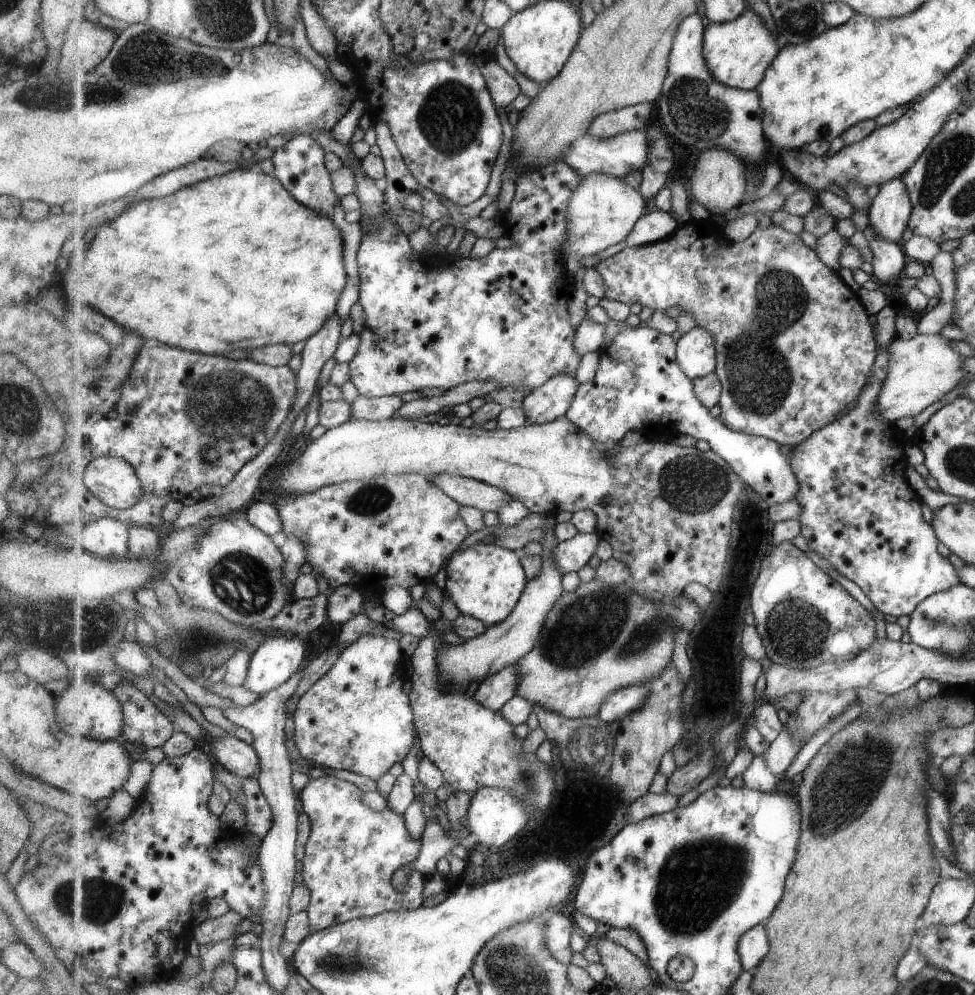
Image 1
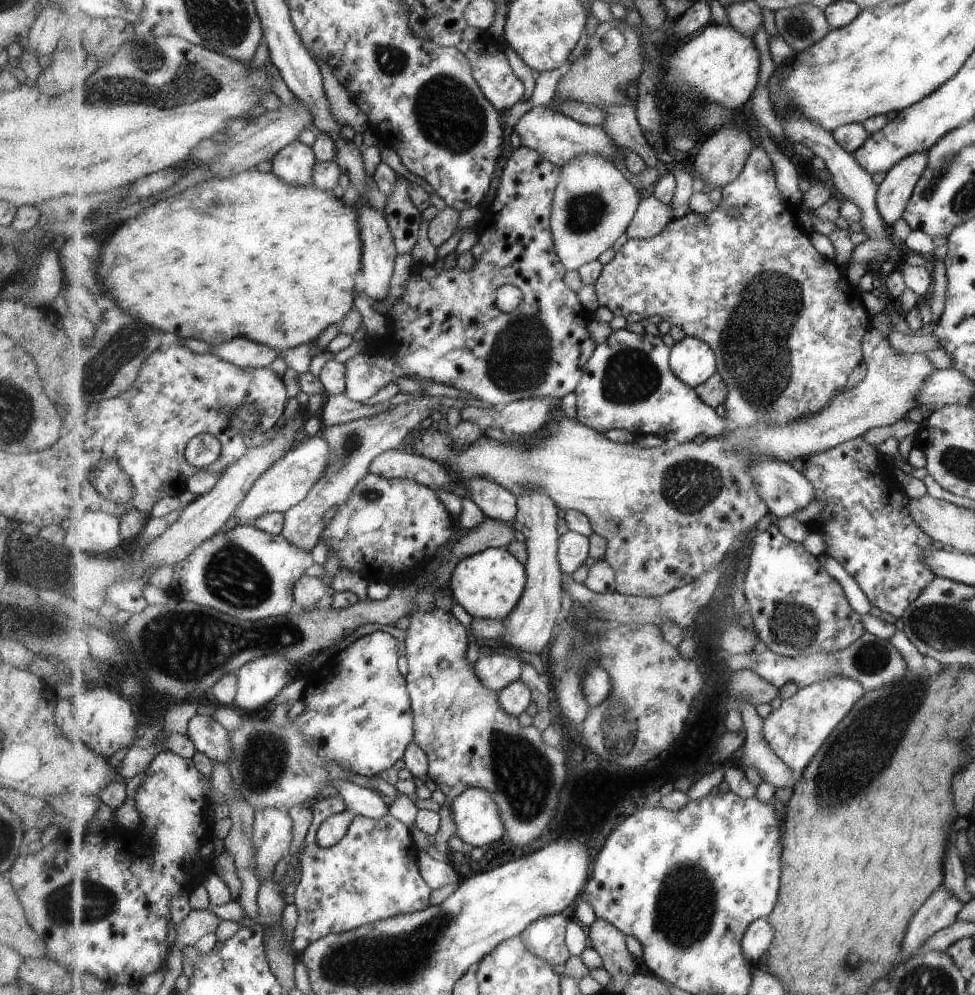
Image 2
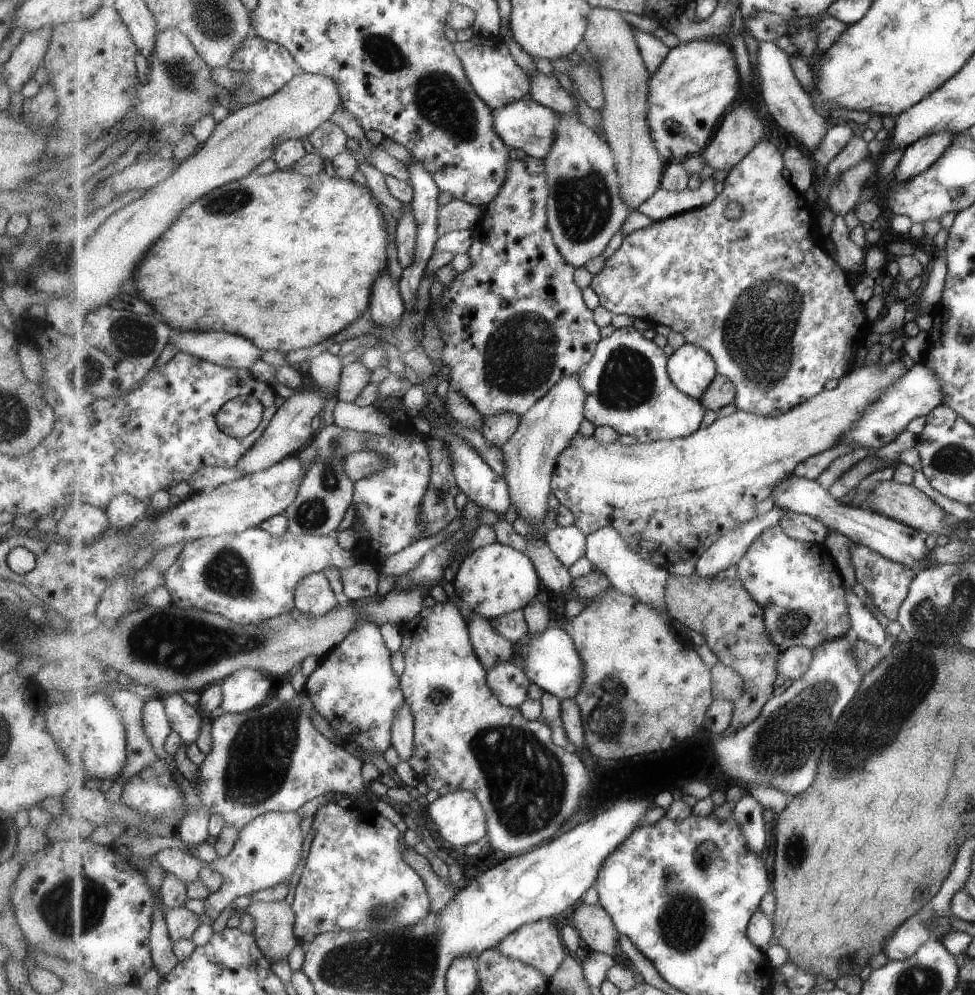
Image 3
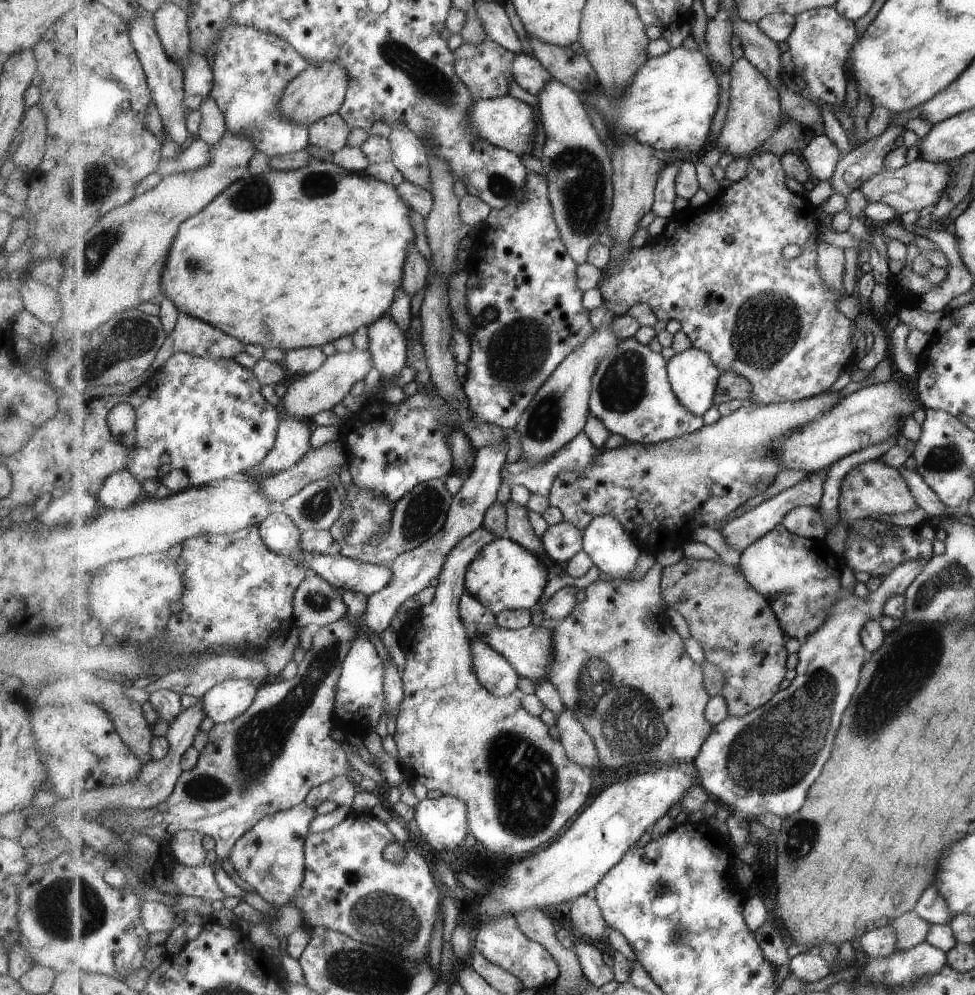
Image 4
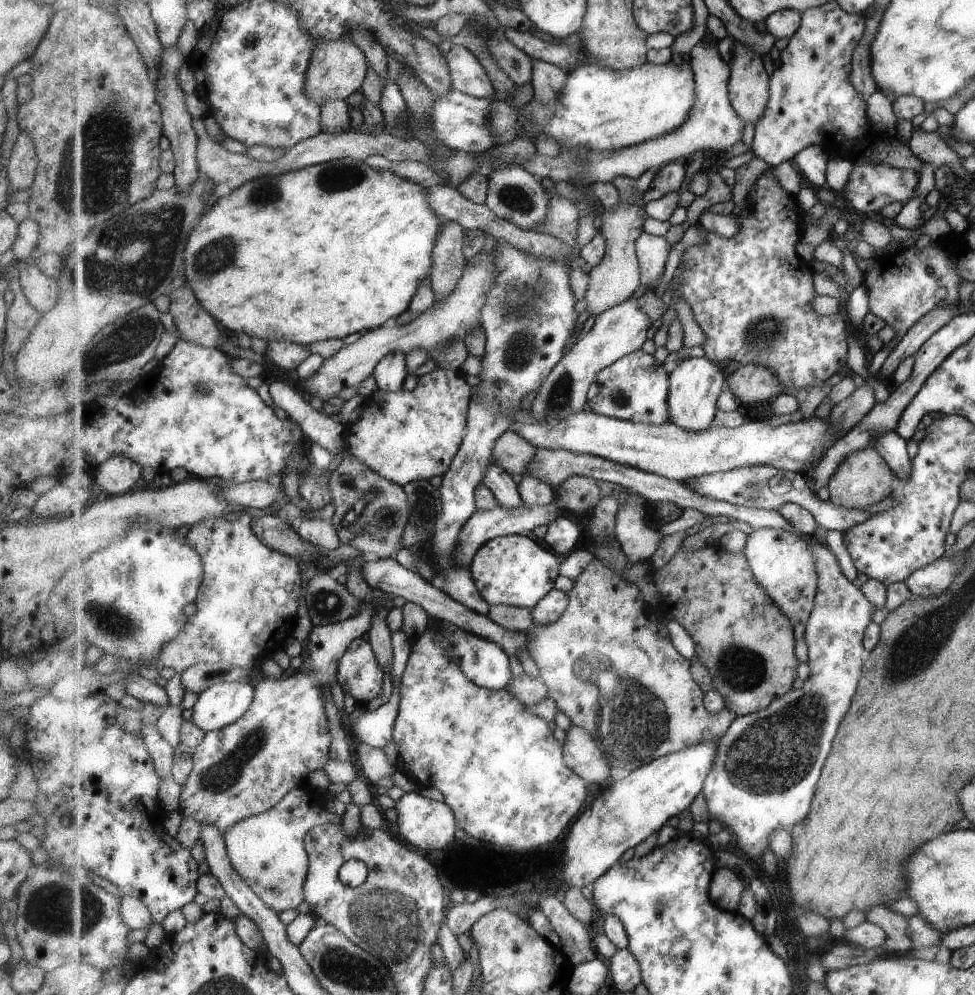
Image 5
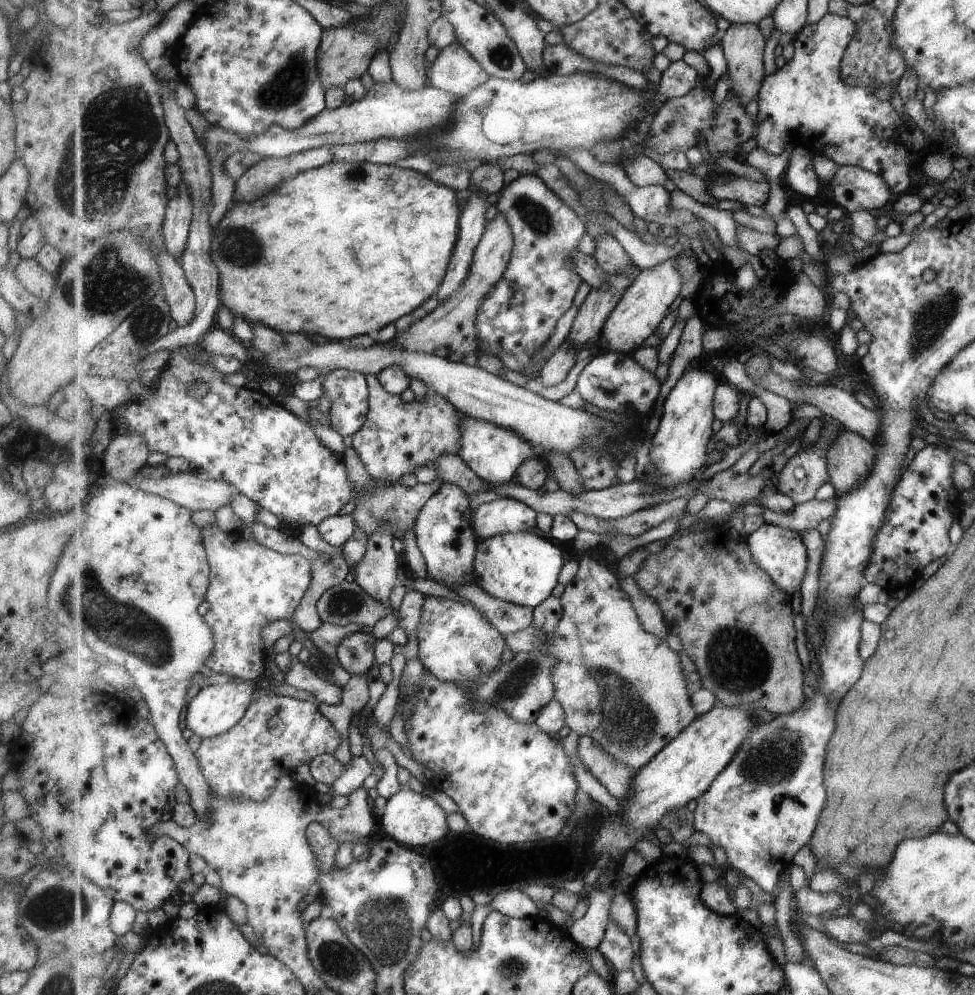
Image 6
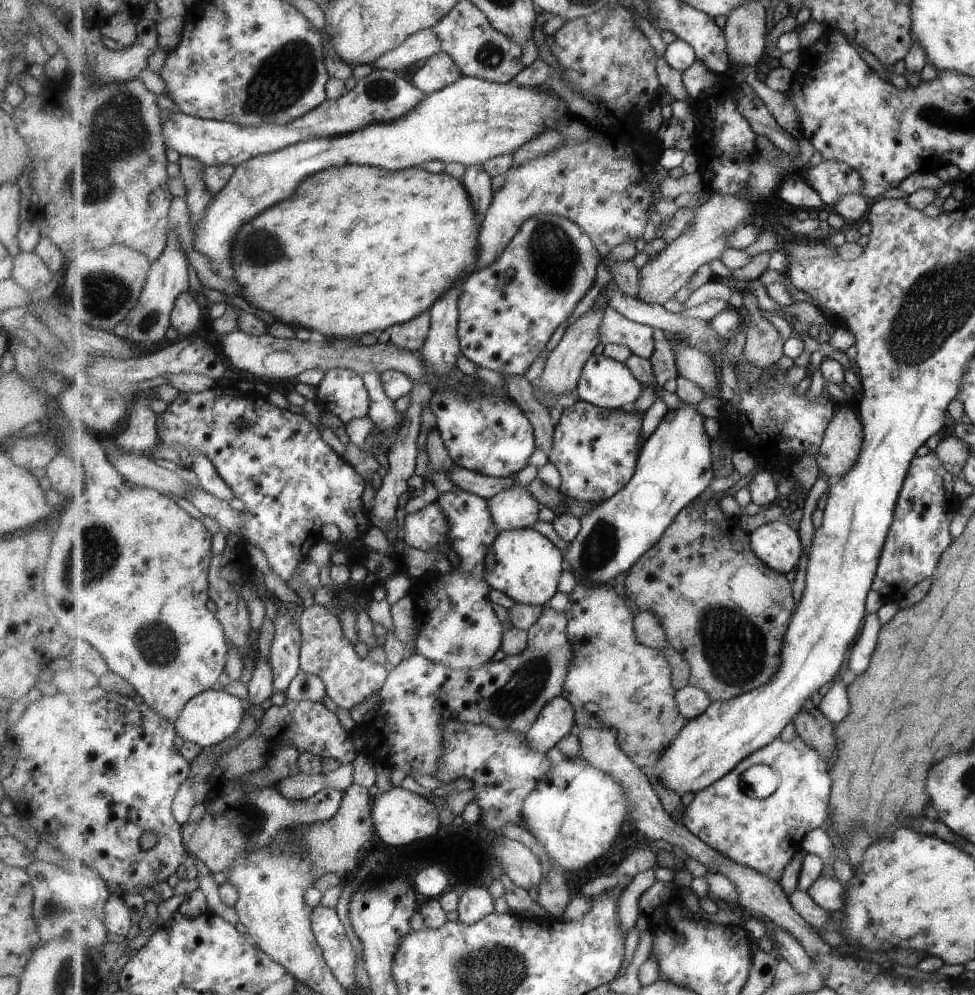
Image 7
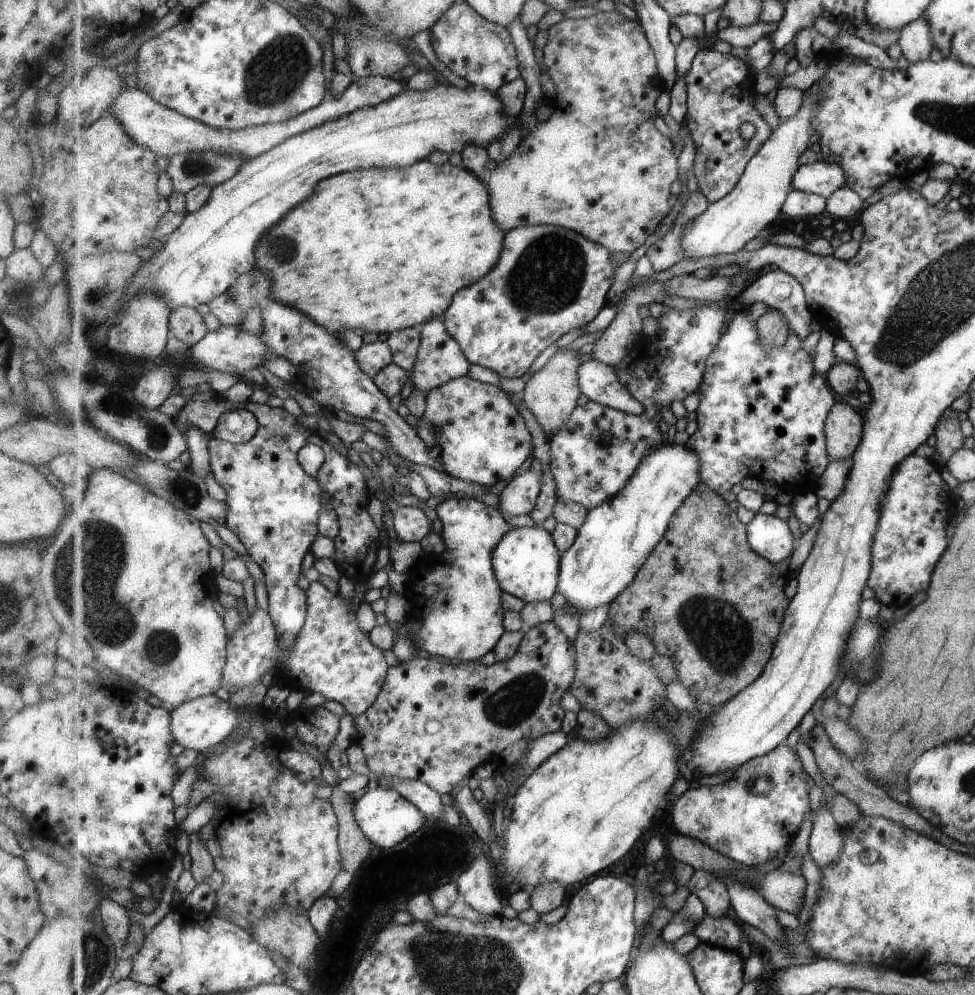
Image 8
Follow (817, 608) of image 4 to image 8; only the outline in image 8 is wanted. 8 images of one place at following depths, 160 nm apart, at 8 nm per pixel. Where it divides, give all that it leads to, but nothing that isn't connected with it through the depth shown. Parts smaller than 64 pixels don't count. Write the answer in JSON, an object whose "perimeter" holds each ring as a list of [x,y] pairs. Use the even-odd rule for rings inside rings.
{"perimeter":[[[757,513],[747,525],[749,542],[773,564],[789,559],[795,552],[797,541],[788,520]]]}

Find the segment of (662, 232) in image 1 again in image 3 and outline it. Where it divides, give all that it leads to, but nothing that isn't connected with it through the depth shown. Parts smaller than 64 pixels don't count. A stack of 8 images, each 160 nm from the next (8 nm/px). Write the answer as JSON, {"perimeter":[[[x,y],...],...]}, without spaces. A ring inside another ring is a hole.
{"perimeter":[[[708,177],[701,181],[698,188],[691,191],[685,189],[674,192],[661,187],[638,212],[654,221],[665,220],[689,210],[705,208],[713,203],[717,196],[715,184],[712,178]]]}

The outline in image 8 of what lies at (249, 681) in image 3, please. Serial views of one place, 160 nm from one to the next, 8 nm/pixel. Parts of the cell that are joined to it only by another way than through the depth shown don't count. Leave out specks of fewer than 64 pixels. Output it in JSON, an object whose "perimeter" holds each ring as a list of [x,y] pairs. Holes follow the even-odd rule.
{"perimeter":[[[215,695],[199,697],[181,704],[172,712],[172,731],[176,742],[185,749],[204,751],[222,743],[233,734],[240,723],[236,707],[231,706],[228,700],[222,700]]]}

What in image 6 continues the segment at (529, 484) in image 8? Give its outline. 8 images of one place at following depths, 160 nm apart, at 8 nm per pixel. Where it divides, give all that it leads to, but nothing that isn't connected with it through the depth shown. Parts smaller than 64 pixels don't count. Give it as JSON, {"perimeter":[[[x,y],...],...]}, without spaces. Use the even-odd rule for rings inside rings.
{"perimeter":[[[498,498],[483,503],[474,512],[476,536],[485,540],[498,534],[532,531],[537,524],[537,511],[517,499]]]}

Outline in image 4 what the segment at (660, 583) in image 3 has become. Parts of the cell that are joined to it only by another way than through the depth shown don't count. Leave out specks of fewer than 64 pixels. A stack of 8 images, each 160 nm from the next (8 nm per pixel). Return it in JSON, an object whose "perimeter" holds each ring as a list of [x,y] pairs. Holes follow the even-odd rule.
{"perimeter":[[[601,514],[593,518],[593,522],[583,530],[583,542],[584,550],[593,558],[594,564],[614,579],[622,579],[623,576],[631,574],[639,564],[642,549],[629,536],[623,524],[609,514]]]}

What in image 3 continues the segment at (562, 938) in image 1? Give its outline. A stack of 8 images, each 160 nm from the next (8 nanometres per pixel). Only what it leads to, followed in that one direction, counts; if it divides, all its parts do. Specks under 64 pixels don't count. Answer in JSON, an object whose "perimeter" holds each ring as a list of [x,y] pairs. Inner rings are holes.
{"perimeter":[[[542,919],[525,924],[505,936],[505,940],[501,940],[493,950],[529,964],[551,979],[570,954],[564,946],[561,932],[553,920]]]}

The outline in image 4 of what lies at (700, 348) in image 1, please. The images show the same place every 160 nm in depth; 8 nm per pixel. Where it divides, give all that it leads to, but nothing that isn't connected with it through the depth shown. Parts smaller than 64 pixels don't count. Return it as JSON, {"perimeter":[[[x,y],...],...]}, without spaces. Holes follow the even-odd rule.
{"perimeter":[[[690,347],[668,360],[669,381],[685,410],[703,416],[715,405],[722,371],[703,350]]]}

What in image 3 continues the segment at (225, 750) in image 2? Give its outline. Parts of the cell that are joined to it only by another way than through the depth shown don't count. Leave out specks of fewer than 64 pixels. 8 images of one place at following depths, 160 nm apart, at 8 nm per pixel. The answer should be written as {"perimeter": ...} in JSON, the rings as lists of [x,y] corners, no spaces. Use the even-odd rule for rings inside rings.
{"perimeter":[[[180,693],[167,695],[163,699],[172,730],[183,738],[187,748],[196,744],[205,716],[199,712],[197,706],[187,704]]]}

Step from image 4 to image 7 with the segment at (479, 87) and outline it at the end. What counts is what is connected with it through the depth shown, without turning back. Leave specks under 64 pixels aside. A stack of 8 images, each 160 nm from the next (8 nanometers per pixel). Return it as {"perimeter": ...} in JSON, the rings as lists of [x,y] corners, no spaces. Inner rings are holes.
{"perimeter":[[[439,50],[426,58],[423,68],[412,75],[411,82],[428,94],[443,90],[463,77],[467,76],[463,76],[455,59],[448,52]]]}

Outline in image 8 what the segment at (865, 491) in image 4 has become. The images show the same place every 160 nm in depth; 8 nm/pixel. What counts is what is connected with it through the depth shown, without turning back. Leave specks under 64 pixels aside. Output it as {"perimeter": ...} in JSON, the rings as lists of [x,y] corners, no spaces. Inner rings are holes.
{"perimeter":[[[840,399],[826,420],[828,453],[831,461],[851,460],[864,438],[864,414]]]}

